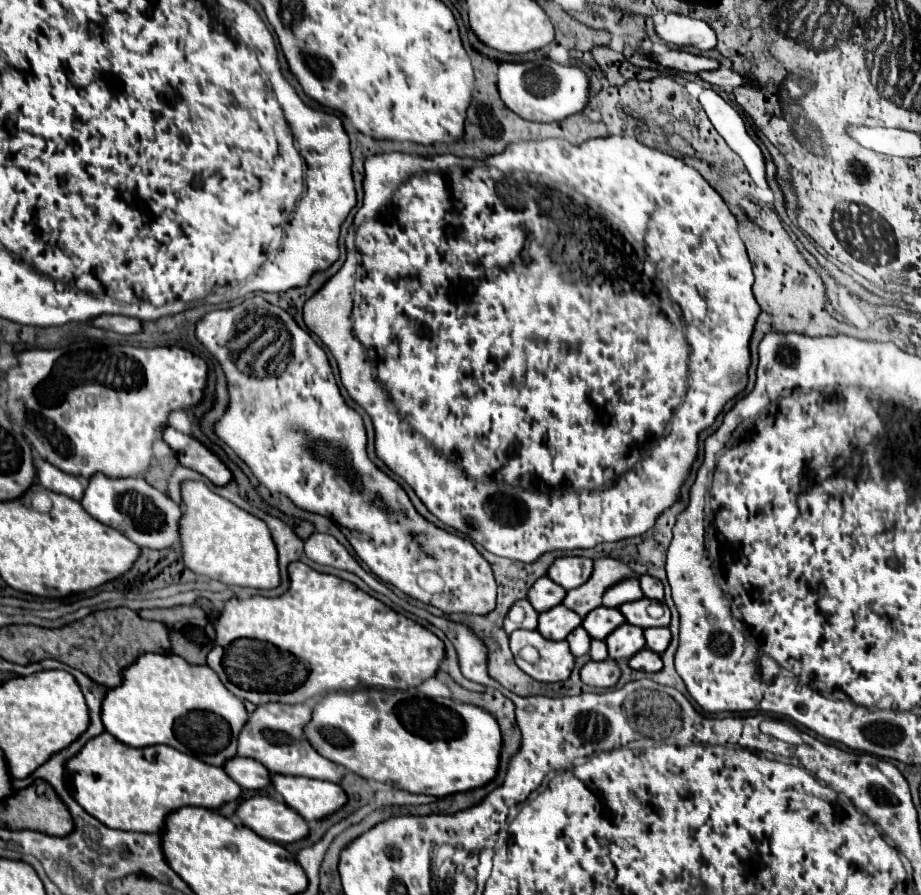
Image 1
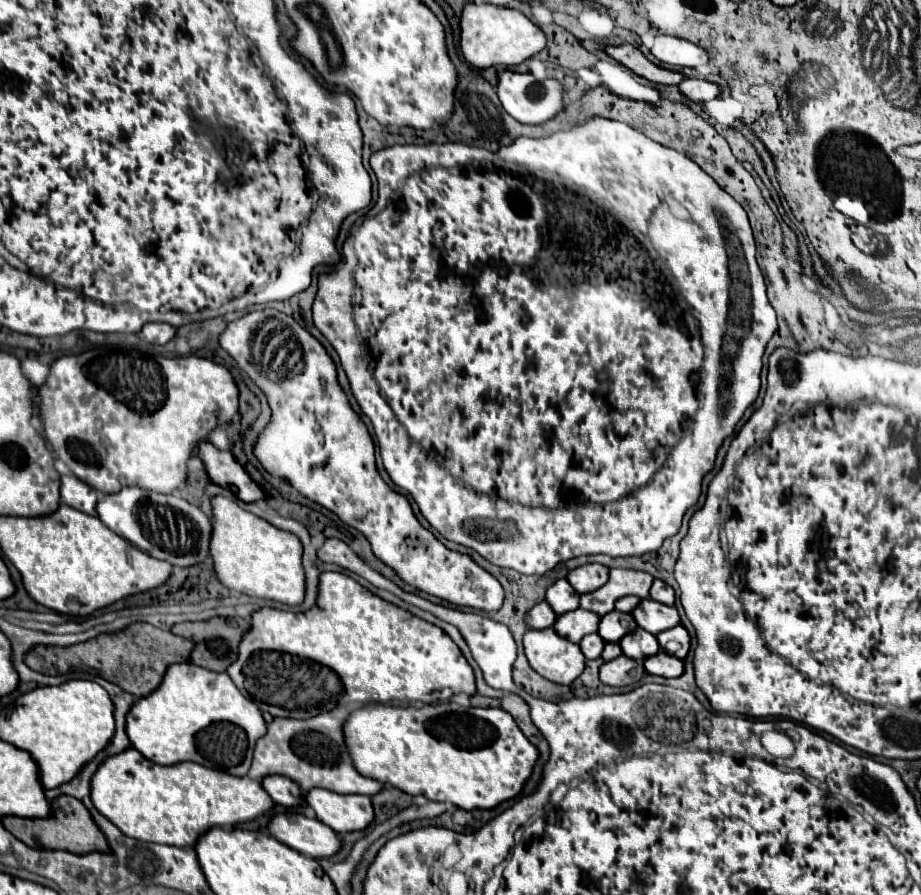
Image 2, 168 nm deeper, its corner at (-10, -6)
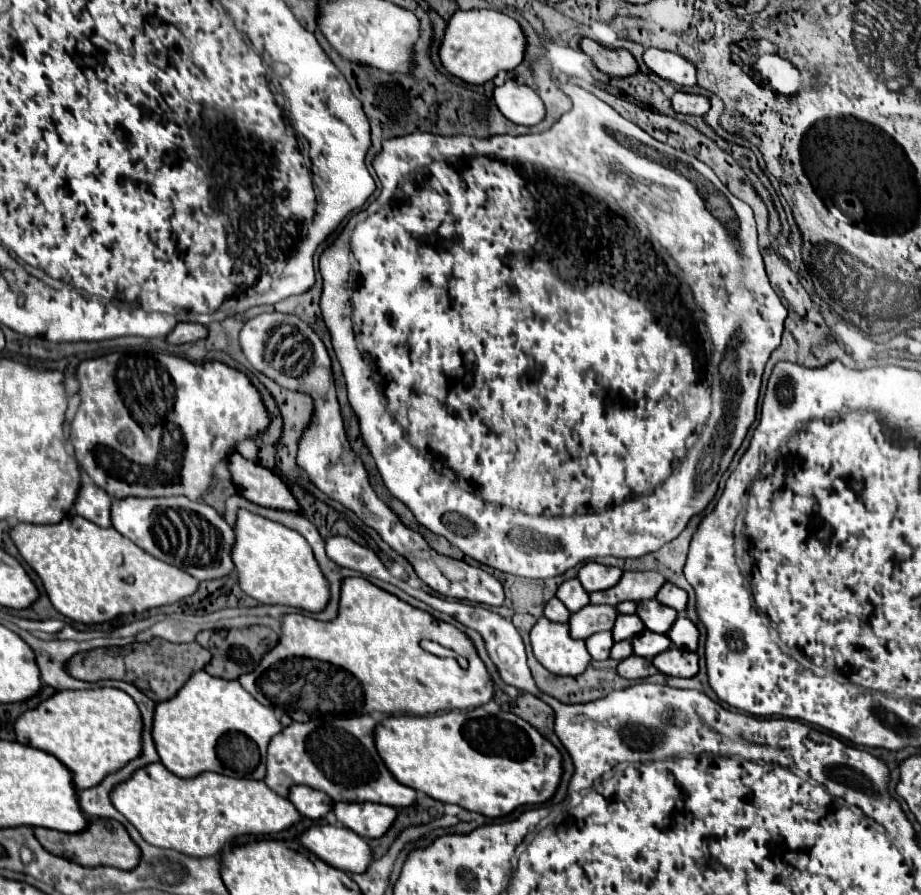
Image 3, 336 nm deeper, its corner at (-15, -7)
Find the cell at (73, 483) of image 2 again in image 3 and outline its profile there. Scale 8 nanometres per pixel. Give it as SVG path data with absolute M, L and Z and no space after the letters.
M84 471L80 473L80 483L75 501L77 515L97 523L99 527L111 527L111 519L109 519L111 497L101 487L97 487Z

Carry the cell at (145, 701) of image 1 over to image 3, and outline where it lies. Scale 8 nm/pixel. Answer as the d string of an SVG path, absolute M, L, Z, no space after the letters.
M195 671L171 701L155 705L151 735L161 763L179 777L213 771L229 777L263 779L267 745L279 731L281 725L273 709L255 701L239 681Z

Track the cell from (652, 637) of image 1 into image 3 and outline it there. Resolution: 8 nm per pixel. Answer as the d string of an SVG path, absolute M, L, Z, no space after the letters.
M679 613L677 621L669 629L667 637L671 639L671 643L675 647L687 649L687 651L695 651L697 649L697 643L699 643L699 631L697 631L697 627L683 613Z

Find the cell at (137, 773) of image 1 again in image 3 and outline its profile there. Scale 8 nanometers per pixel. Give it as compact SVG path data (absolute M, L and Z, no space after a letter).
M149 763L137 769L125 783L115 785L111 791L111 803L119 813L125 815L125 819L141 833L147 843L159 845L163 849L175 849L191 857L219 855L223 847L229 845L237 835L279 833L301 819L293 803L281 795L275 795L275 791L271 791L263 781L225 777L219 773L199 773L197 777L183 779L167 771L161 763Z

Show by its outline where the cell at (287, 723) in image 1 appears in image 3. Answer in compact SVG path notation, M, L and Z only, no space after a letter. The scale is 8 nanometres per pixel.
M361 715L349 719L335 719L329 723L291 723L281 733L277 733L267 749L267 775L265 783L277 793L287 797L291 785L309 785L317 791L327 793L333 801L373 801L391 807L407 807L415 803L417 791L397 783L391 773L385 769L373 745L373 729L377 725L377 717Z

